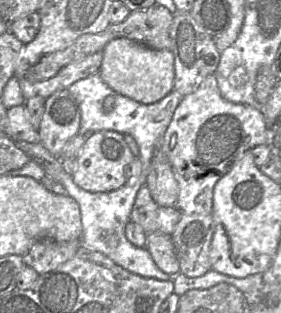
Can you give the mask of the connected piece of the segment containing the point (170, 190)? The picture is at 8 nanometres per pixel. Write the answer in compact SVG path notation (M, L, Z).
M157 149L145 179L151 197L160 206L176 207L179 187L165 154Z

